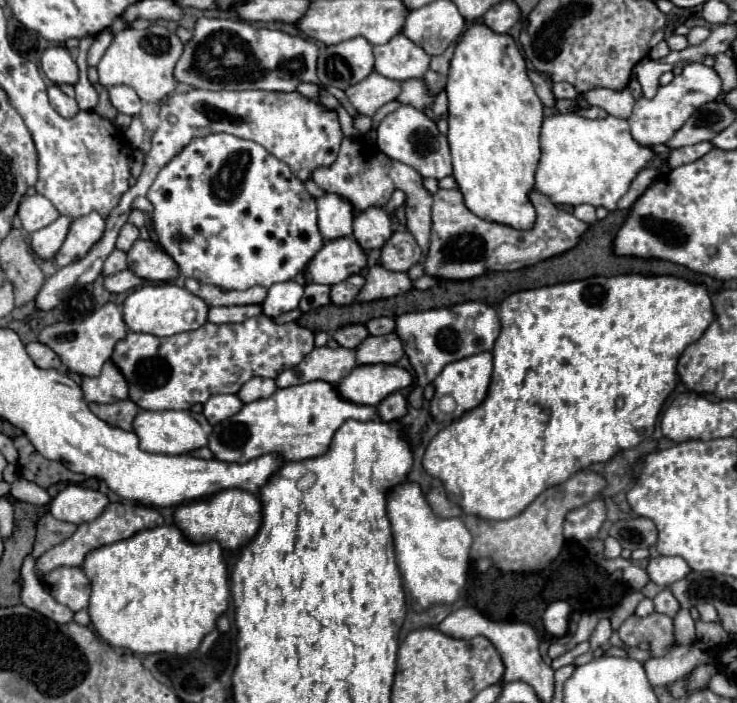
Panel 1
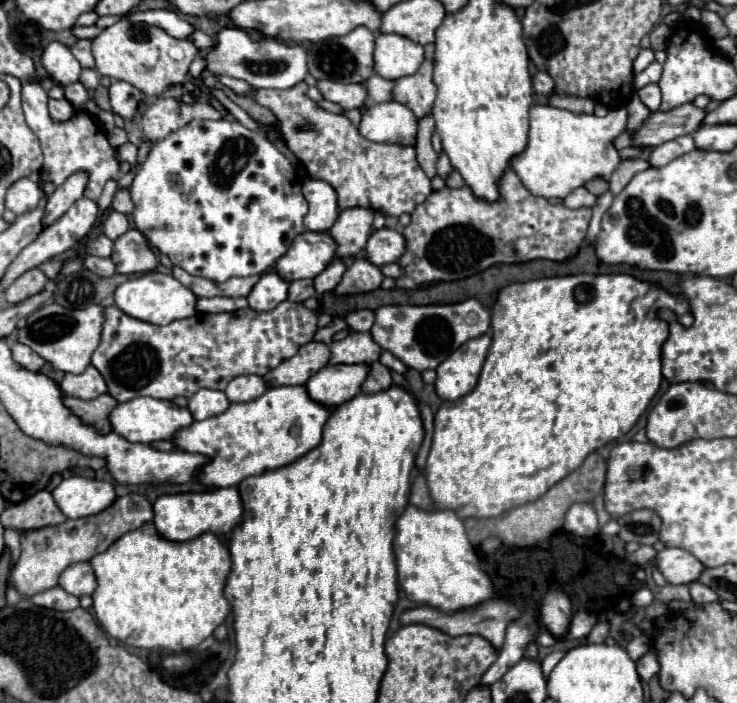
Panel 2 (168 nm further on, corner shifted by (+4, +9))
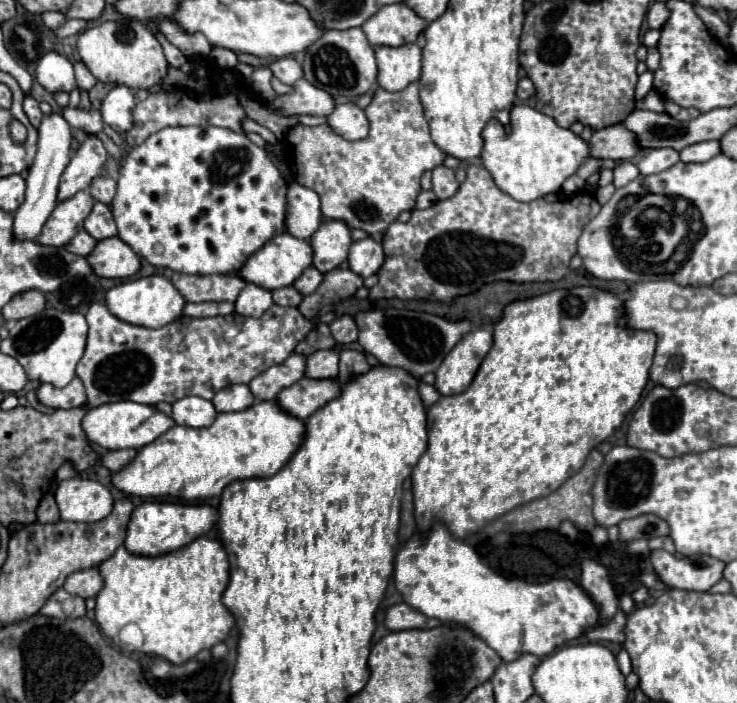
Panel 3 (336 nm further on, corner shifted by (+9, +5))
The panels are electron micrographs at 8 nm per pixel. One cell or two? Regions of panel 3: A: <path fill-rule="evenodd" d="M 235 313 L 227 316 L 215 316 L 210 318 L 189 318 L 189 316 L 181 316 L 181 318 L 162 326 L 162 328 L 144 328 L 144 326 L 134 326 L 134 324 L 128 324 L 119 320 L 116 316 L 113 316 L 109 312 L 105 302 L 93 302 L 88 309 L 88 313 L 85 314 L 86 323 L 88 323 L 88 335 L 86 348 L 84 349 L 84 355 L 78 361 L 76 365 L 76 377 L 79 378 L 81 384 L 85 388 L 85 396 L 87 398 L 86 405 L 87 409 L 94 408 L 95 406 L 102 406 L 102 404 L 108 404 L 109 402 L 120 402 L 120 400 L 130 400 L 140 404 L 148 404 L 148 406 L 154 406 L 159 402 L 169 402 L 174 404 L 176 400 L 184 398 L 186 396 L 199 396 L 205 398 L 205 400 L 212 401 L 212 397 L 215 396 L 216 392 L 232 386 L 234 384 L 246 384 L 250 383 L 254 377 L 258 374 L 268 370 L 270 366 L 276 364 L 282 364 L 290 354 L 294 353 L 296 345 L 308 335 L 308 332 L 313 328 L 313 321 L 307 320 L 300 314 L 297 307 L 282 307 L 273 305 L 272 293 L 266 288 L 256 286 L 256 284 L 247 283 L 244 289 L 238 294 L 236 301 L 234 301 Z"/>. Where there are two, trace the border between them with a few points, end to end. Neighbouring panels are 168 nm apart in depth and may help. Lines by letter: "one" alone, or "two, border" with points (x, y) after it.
A: two, border (272, 305), (258, 317), (234, 314)

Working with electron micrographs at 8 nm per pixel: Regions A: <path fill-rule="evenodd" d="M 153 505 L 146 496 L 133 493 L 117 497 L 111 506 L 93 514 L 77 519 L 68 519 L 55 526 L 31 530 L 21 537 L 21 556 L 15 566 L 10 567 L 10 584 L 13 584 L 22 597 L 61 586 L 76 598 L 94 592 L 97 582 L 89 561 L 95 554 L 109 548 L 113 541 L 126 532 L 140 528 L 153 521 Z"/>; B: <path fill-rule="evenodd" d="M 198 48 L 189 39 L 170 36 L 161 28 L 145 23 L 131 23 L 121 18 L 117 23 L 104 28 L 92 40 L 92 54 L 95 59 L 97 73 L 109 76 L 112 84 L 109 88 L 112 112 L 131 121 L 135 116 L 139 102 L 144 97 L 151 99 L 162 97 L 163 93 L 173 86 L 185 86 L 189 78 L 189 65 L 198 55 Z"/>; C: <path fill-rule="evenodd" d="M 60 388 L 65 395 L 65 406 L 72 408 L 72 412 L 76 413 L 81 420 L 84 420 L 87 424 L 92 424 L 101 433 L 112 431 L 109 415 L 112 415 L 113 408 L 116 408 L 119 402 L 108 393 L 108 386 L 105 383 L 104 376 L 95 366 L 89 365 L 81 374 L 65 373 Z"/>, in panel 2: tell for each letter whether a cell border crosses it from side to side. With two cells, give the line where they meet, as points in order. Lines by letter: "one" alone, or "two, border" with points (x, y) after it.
A: two, border (88, 561), (79, 561), (69, 565), (58, 576), (58, 585)
B: two, border (112, 81), (128, 81), (144, 96)
C: two, border (107, 393), (101, 393), (91, 399), (82, 399), (72, 395), (65, 396)

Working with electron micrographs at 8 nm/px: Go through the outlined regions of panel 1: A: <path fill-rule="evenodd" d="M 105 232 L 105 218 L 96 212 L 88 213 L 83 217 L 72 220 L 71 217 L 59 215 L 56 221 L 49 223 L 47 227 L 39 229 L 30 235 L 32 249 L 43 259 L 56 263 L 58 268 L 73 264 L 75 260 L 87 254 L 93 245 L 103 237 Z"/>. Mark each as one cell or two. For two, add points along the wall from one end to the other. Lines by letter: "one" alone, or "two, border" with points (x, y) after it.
A: two, border (72, 220), (66, 236), (53, 255), (52, 260)

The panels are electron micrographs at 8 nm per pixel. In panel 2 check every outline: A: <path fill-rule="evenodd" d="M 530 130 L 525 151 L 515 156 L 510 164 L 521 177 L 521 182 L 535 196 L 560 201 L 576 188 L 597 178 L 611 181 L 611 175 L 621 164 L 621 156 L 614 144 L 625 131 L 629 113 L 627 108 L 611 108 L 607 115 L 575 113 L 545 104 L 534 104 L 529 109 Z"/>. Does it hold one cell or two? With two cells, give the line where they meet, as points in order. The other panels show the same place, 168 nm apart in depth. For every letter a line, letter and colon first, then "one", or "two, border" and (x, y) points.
A: one

